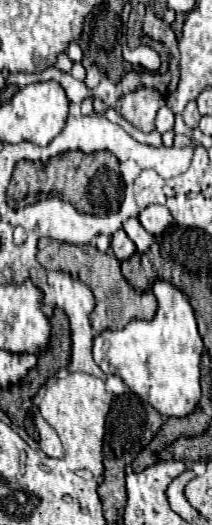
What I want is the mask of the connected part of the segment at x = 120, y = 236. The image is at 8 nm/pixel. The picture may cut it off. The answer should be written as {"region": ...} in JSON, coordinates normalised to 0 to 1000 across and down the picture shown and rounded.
{"region":[[[542,440],[524,448],[524,478],[561,497],[580,497],[580,493],[608,493],[646,474],[590,440]]]}

